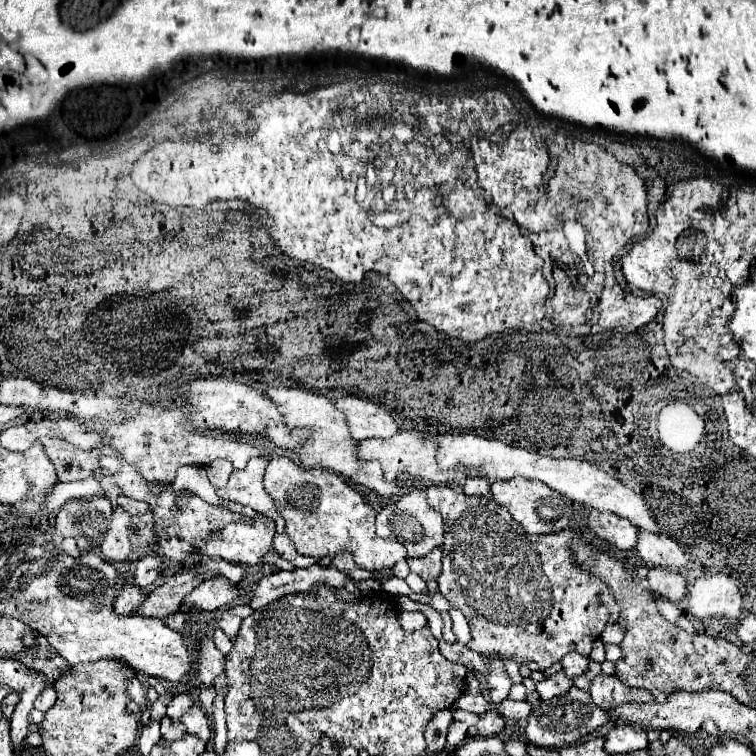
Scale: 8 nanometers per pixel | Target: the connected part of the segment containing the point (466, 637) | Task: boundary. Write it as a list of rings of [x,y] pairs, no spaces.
[[[452,609],[450,611],[450,615],[452,615],[452,623],[454,623],[454,635],[456,635],[456,639],[460,641],[460,643],[470,643],[470,629],[468,629],[468,621],[464,619],[464,617],[456,617],[456,615],[460,615],[456,609]]]

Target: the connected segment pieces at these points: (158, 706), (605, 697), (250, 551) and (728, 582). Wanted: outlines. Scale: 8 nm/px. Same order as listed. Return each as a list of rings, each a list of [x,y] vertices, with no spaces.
[[[164,693],[152,703],[152,709],[150,709],[150,719],[152,721],[160,721],[160,719],[166,717],[166,705],[170,703],[170,699],[172,699],[172,693]]]
[[[598,673],[592,679],[590,695],[592,701],[602,709],[614,707],[618,703],[628,703],[628,701],[638,701],[638,703],[654,701],[654,697],[646,689],[626,687],[616,675],[604,675],[604,673]]]
[[[254,513],[250,521],[228,523],[212,539],[200,539],[194,543],[198,555],[224,559],[230,563],[258,565],[262,555],[272,549],[274,521],[262,513]]]
[[[704,575],[694,581],[686,593],[686,611],[698,619],[706,617],[728,617],[734,619],[742,613],[742,595],[728,575]]]

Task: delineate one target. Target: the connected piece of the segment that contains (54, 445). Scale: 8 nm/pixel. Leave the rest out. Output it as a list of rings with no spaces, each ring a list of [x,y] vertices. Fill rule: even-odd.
[[[43,437],[40,442],[54,465],[59,481],[69,482],[91,476],[96,479],[105,477],[98,450],[83,450],[51,437]]]

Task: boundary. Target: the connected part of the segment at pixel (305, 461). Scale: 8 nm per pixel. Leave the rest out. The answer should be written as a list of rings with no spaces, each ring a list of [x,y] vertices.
[[[272,387],[272,389],[266,389],[264,393],[270,395],[270,399],[274,399],[278,409],[284,413],[288,427],[312,427],[314,429],[308,443],[302,449],[294,449],[300,463],[306,469],[330,469],[334,473],[348,477],[354,483],[374,489],[382,497],[390,497],[390,495],[398,493],[398,489],[402,487],[404,481],[402,479],[388,481],[384,477],[384,471],[378,461],[362,461],[358,457],[358,441],[354,441],[350,437],[346,415],[328,397],[310,393],[306,389],[288,389],[288,387]]]

